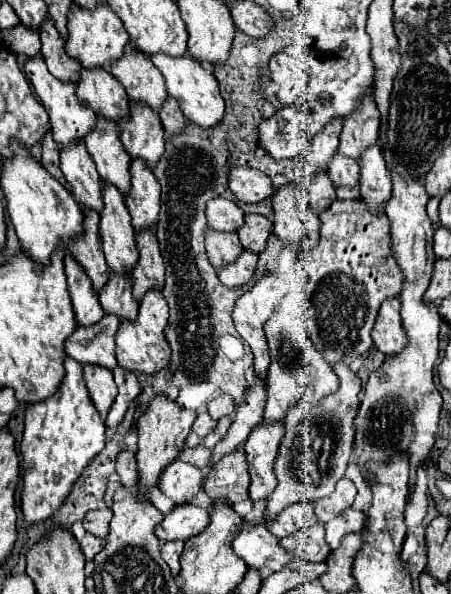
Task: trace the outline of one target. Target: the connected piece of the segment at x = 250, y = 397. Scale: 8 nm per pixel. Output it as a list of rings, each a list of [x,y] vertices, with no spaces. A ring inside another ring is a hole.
[[[256,375],[254,385],[248,387],[244,393],[244,401],[240,405],[236,405],[236,409],[234,409],[232,425],[230,425],[226,437],[220,439],[218,445],[212,449],[208,467],[216,465],[216,461],[220,461],[224,455],[236,451],[236,447],[240,447],[246,441],[252,425],[262,421],[262,417],[264,417],[264,393],[266,393],[266,383],[264,383],[264,379],[260,379]]]

